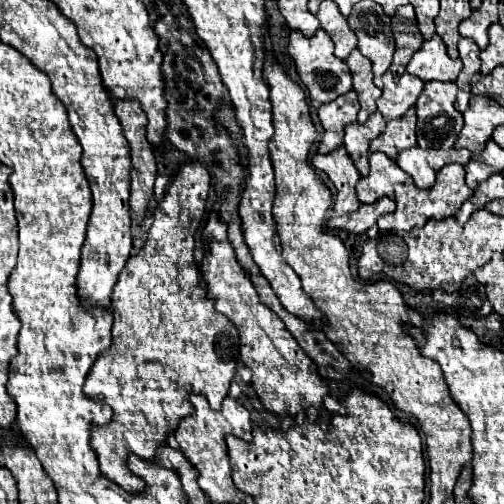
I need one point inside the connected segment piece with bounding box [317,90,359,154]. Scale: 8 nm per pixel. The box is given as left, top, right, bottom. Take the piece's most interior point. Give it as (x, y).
(334, 116)

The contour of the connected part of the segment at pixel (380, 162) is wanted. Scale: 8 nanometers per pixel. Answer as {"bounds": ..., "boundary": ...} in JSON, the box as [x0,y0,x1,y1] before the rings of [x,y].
{"bounds":[357,152,409,204],"boundary":[[[373,152],[369,156],[371,172],[357,182],[357,198],[361,204],[373,204],[375,200],[389,196],[393,198],[393,186],[399,182],[409,182],[409,174],[405,174],[395,160],[381,152]]]}

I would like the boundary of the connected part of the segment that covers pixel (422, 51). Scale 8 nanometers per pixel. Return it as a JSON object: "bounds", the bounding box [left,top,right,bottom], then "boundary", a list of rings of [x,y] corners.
{"bounds":[407,34,461,82],"boundary":[[[435,34],[431,40],[423,42],[423,46],[413,54],[407,64],[407,72],[421,78],[423,82],[431,80],[445,80],[455,82],[461,72],[461,60],[451,60],[447,56],[447,48],[443,40]]]}

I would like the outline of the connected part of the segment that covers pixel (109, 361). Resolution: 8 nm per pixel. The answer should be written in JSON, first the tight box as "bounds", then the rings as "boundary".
{"bounds":[83,162,239,494],"boundary":[[[191,162],[191,164],[185,164],[181,166],[179,174],[173,178],[163,202],[157,204],[155,212],[153,212],[153,226],[149,230],[149,238],[145,242],[145,248],[137,254],[137,256],[131,256],[125,270],[119,274],[119,280],[117,280],[117,286],[113,288],[113,296],[111,296],[111,310],[113,310],[113,316],[115,316],[115,322],[113,322],[113,344],[111,344],[111,350],[107,350],[105,354],[101,354],[101,358],[97,358],[97,362],[93,364],[93,370],[89,372],[89,378],[83,386],[83,394],[95,402],[103,402],[103,404],[109,404],[113,408],[113,418],[109,424],[105,426],[95,426],[91,430],[91,448],[93,452],[97,454],[97,460],[99,460],[99,470],[105,478],[109,478],[111,482],[123,486],[127,492],[135,492],[139,494],[141,490],[145,490],[145,484],[143,480],[139,480],[135,474],[129,472],[127,468],[127,458],[131,454],[143,458],[143,460],[155,460],[155,454],[157,454],[157,448],[161,444],[167,442],[167,436],[171,432],[175,432],[177,424],[181,418],[193,414],[193,404],[189,402],[189,394],[201,394],[209,400],[211,408],[215,410],[221,410],[221,404],[223,400],[227,398],[229,394],[229,386],[231,386],[231,380],[237,372],[237,362],[239,362],[239,334],[237,334],[237,328],[233,326],[233,322],[219,314],[215,308],[213,308],[213,300],[207,298],[207,292],[205,292],[205,284],[201,282],[201,276],[199,276],[199,266],[193,258],[193,248],[195,248],[195,232],[197,228],[201,226],[201,220],[203,220],[203,214],[205,214],[205,202],[207,202],[207,196],[209,196],[209,172],[199,164],[199,162]]]}

